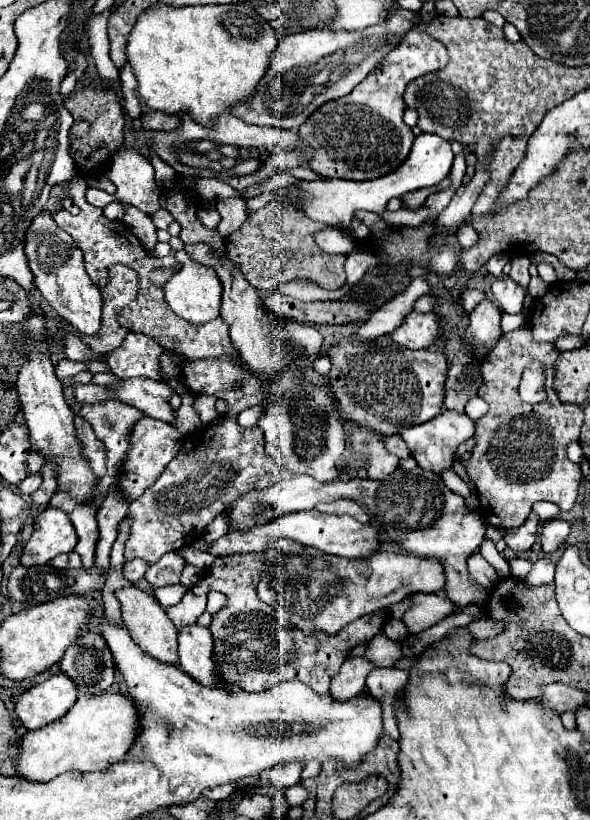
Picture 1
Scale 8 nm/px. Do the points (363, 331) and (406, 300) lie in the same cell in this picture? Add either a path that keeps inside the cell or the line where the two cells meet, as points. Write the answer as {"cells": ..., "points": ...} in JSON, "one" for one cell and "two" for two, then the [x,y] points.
{"cells":"one","points":[[389,321]]}

